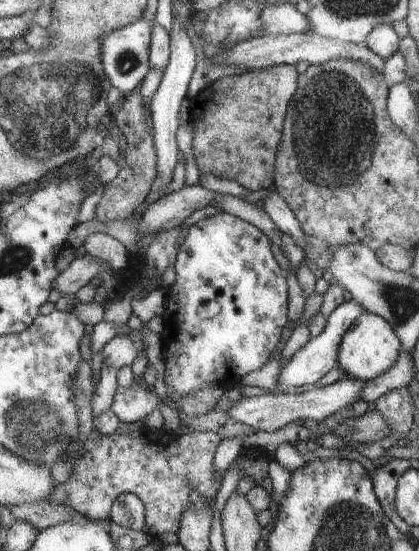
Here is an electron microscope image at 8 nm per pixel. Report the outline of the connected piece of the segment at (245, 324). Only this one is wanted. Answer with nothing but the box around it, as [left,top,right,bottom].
[160,212,289,395]

